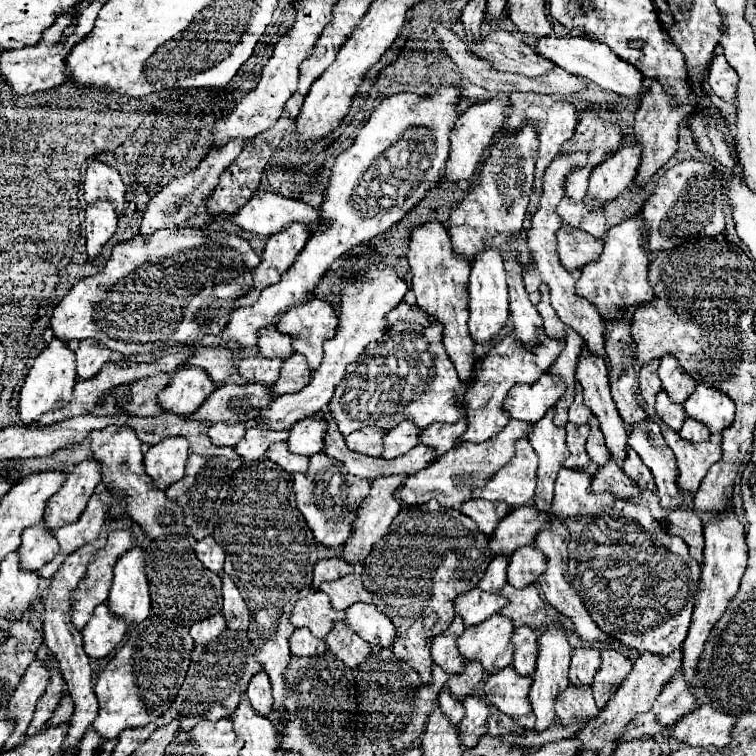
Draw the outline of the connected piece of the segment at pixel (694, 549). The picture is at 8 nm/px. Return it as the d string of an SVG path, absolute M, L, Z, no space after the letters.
M676 509L668 511L666 515L666 527L670 535L682 537L690 545L690 555L702 563L702 521L692 509Z

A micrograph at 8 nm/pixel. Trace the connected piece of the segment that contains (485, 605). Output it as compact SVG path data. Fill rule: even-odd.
M478 587L454 599L454 611L464 619L464 627L472 627L486 621L490 615L498 613L504 605L506 599L500 593L486 593L480 591Z

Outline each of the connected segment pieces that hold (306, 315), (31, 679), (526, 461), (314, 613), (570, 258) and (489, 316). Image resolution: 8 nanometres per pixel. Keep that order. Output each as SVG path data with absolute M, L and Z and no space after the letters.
M312 299L282 313L276 327L280 333L296 337L294 349L308 359L308 367L314 371L322 361L322 343L336 333L338 317L330 303Z
M36 659L24 673L24 677L20 679L18 687L14 689L12 697L10 697L10 705L8 705L8 717L16 721L12 735L8 737L4 749L12 749L16 745L22 743L22 739L26 739L26 729L32 721L32 713L34 713L34 705L38 701L38 697L44 693L46 685L50 681L50 667L46 665L44 659Z
M528 439L516 441L516 455L502 467L482 489L474 489L474 497L488 501L504 501L510 507L532 503L534 477L538 457Z
M322 591L310 593L308 597L300 599L294 605L292 617L290 617L290 621L296 629L308 627L312 631L312 635L318 639L324 639L326 633L332 629L332 625L342 619L344 619L344 613L334 611L328 595Z
M570 225L560 227L556 233L556 249L560 263L568 269L582 269L586 263L596 261L602 253L602 241L582 233L580 229L570 229Z
M484 249L472 261L472 273L468 279L468 329L476 343L486 343L498 337L508 319L508 289L506 289L506 271L502 263L502 253L498 249Z

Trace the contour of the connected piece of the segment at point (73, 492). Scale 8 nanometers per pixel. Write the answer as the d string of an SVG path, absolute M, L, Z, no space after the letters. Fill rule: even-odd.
M84 459L68 473L62 489L50 497L44 523L46 529L56 531L58 527L76 521L78 513L86 509L90 495L94 493L96 485L102 481L102 465L96 459Z

